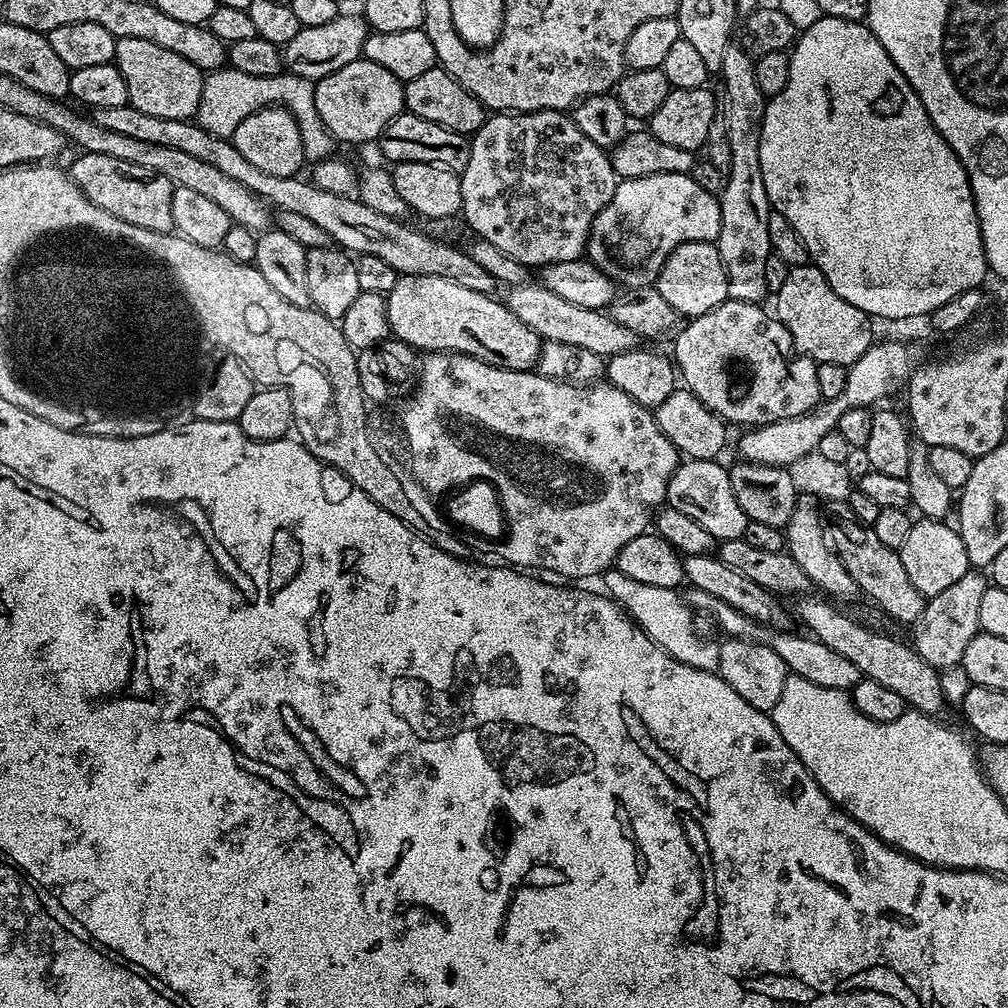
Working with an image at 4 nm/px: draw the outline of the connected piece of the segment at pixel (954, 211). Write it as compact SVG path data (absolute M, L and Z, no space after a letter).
M821 18L814 22L814 26L803 29L795 41L796 50L792 52L788 62L788 79L782 85L779 96L765 107L762 122L762 138L760 139L760 154L762 168L762 182L766 186L766 198L771 211L775 215L786 218L793 230L800 233L800 240L804 249L808 251L808 258L815 266L822 266L824 262L844 262L838 270L821 270L820 273L830 282L834 294L850 306L856 302L856 288L860 288L860 305L862 310L862 292L870 288L870 296L876 292L876 274L878 276L902 276L902 274L922 274L934 270L936 278L942 280L942 272L948 272L950 260L982 260L986 258L984 252L964 252L964 250L984 250L982 230L966 230L980 226L976 204L948 204L948 196L940 196L940 204L924 204L924 180L930 180L928 170L932 170L942 158L948 158L948 164L957 164L959 158L954 150L942 138L942 134L930 122L918 94L906 82L906 78L894 66L894 62L886 54L884 47L876 41L871 31L865 30L856 22L847 20L833 20Z

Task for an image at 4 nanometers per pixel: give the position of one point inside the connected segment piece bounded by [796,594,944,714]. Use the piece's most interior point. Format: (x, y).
(879, 656)

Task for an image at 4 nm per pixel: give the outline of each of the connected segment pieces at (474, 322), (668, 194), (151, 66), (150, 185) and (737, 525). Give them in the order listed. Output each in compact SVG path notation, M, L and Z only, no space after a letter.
M400 276L394 290L386 293L388 302L388 321L392 327L391 335L405 340L412 348L421 348L421 353L460 352L463 356L472 356L487 364L499 368L509 368L515 372L526 372L537 367L540 360L542 341L526 322L522 322L510 311L507 303L496 301L486 294L478 294L478 290L466 290L466 286L458 286L458 282L450 282L446 278L433 276Z
M669 173L639 176L633 180L621 179L614 190L612 201L596 215L592 229L588 231L586 256L621 289L651 288L659 278L666 258L674 249L690 242L716 242L719 228L719 199L704 190L691 175Z
M162 50L154 54L120 52L118 69L126 82L129 105L142 115L152 120L188 120L199 113L205 77L201 69L183 59L173 58Z
M85 152L77 157L72 164L70 179L94 207L104 210L106 214L110 214L122 222L132 223L134 226L151 232L171 233L173 231L173 181L168 180L163 174L152 174L147 178L132 176L117 161L102 154Z
M689 460L677 463L668 483L667 507L682 510L682 514L690 514L702 530L712 535L713 541L741 539L750 523L747 514L738 506L738 498L734 498L734 486L728 477L728 468L716 460Z

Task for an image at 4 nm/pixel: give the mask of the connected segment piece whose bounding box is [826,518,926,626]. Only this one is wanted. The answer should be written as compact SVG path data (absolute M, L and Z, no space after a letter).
M855 518L847 519L840 520L833 528L831 525L827 529L826 535L832 548L840 555L840 561L846 566L850 578L854 578L861 593L869 592L876 599L878 607L889 612L894 619L901 620L904 626L911 626L922 614L926 598L918 590L918 586L914 586L914 582L906 578L906 566L902 566L899 551L886 546L886 542L878 538L875 527L865 527Z

